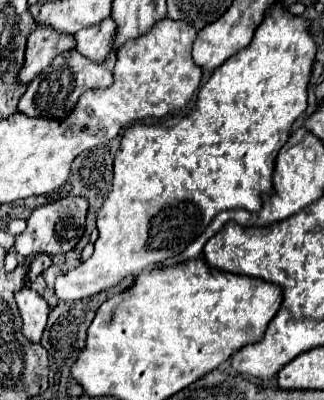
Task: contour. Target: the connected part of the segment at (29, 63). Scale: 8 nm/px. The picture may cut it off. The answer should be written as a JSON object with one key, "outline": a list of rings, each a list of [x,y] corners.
{"outline":[[[37,27],[27,39],[25,63],[17,75],[21,85],[29,85],[57,55],[73,49],[73,35],[57,35],[49,27]]]}

